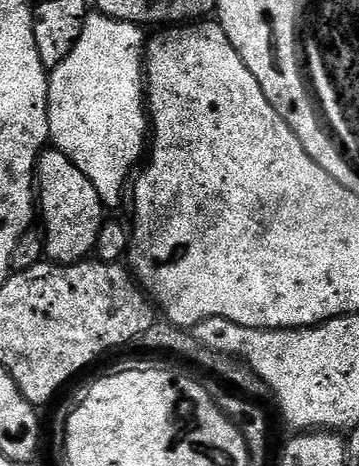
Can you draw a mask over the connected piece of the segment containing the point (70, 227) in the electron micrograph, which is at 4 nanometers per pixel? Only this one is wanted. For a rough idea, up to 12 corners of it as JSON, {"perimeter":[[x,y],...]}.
{"perimeter":[[64,152],[38,157],[45,257],[89,259],[104,207]]}

